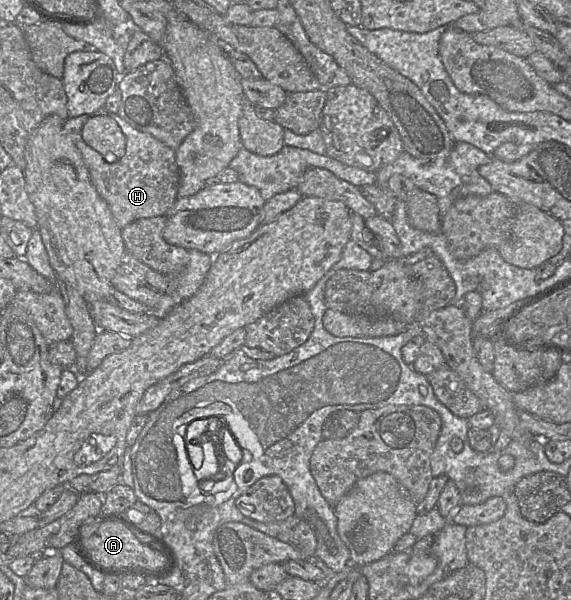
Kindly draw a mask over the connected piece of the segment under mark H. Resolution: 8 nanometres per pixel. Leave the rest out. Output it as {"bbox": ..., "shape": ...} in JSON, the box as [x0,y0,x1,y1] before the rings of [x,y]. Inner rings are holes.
{"bbox":[64,107,180,230],"shape":[[[104,107],[91,114],[69,117],[64,122],[64,133],[79,150],[93,186],[107,203],[115,223],[121,230],[138,219],[165,216],[172,208],[178,198],[180,183],[175,150],[149,133],[135,129],[121,116],[107,111]],[[95,115],[106,115],[115,120],[126,138],[125,154],[117,162],[106,162],[102,155],[89,147],[82,138],[83,125]]]}

